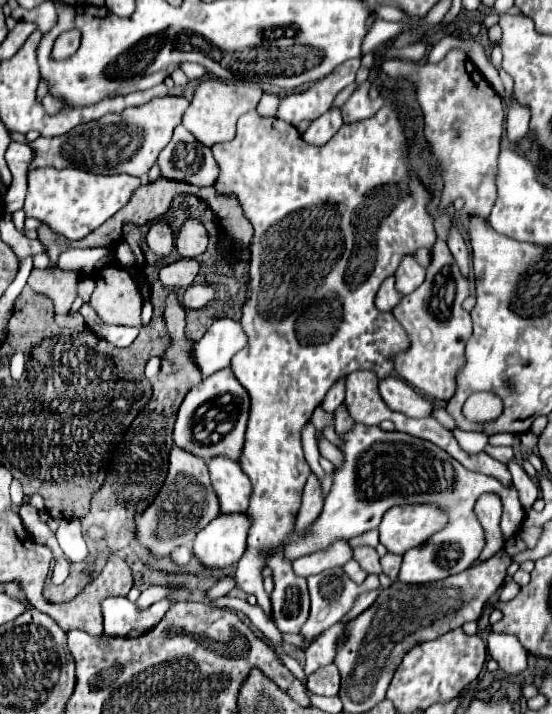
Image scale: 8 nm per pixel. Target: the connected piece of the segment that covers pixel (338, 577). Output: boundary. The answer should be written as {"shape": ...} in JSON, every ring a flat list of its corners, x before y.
{"shape":[[334,567,334,569,326,569,326,571,318,573,318,575,308,577,308,589,310,589,310,615,308,615,306,623,302,625,302,629,300,629,300,637,304,637,304,641,312,641,322,631,332,627,334,623,338,623,354,607,354,603,356,603,356,599,360,595,380,589,380,585,378,585,376,575,368,575,362,585,356,585,354,581,350,581,344,575,344,571,340,567]]}

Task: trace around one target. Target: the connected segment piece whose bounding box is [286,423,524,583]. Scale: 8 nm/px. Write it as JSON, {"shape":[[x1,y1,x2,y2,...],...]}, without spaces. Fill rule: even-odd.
{"shape":[[356,423,354,429,342,437,344,465,334,473,334,485,324,501,324,509,312,533,306,539,298,539,286,547,286,557,296,559,320,549,326,549,336,539,350,539,360,533,378,528,382,515,394,505,406,503,436,503,446,513,448,523,436,531,426,543,410,549,404,555,404,563,398,579,404,583,432,583,450,575,466,571,486,545,484,527,476,519,474,503,482,493,496,493,502,499,500,529,504,541,520,533,524,507,518,499,514,485,504,485,496,477,468,471,460,461,430,441,416,439,408,433,386,433,380,427,368,427]]}

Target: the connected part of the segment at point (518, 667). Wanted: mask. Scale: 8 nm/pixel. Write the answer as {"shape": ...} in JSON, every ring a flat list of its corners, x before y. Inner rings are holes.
{"shape":[[490,633,488,635,488,653,508,675,520,675,528,667,528,653,514,639,514,635]]}

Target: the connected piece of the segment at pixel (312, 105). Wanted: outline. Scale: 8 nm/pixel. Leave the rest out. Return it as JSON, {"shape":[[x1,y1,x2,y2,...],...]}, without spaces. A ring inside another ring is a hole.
{"shape":[[350,59,342,65,338,65,336,71,332,71,318,83,310,85,308,89,284,97,276,117,280,117,292,125,298,125,300,121,314,121,316,117,320,117,322,113,326,113,332,107,336,95,346,85,354,83,356,71,360,66,360,59]]}

